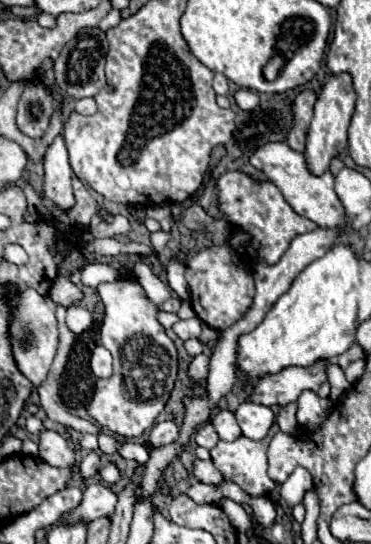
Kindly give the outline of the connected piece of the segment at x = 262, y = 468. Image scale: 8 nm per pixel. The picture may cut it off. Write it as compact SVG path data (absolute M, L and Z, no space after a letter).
M272 424L272 428L270 428L270 432L266 434L266 438L260 440L260 442L250 440L250 438L246 438L246 436L240 436L240 438L234 440L234 442L224 442L224 440L220 440L220 442L210 450L210 454L212 454L214 466L222 472L224 480L236 482L240 488L244 488L244 490L246 490L248 494L252 494L252 496L268 496L268 494L276 488L276 484L274 484L274 482L268 478L268 474L266 474L266 470L268 470L266 448L268 448L268 444L270 444L270 440L272 440L272 436L274 436L276 432L278 432L278 424Z

